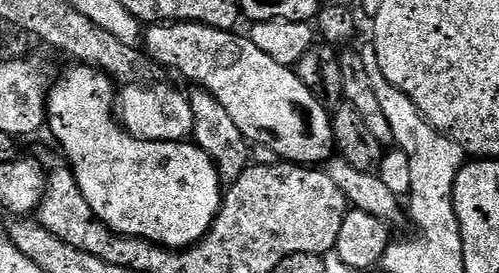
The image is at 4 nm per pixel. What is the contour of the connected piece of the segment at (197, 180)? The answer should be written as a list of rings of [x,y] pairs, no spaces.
[[[72,64],[69,67],[69,70],[57,82],[55,79],[55,82],[51,85],[48,94],[46,126],[49,131],[52,129],[52,134],[56,137],[57,144],[64,149],[64,154],[68,157],[66,159],[67,165],[70,167],[72,175],[76,177],[78,188],[82,192],[82,196],[86,196],[86,204],[90,204],[94,216],[98,216],[100,222],[105,222],[114,234],[123,234],[125,238],[144,238],[148,242],[166,246],[168,249],[177,252],[196,245],[203,238],[204,233],[212,226],[212,221],[216,219],[216,214],[220,210],[222,201],[222,183],[214,164],[210,160],[210,156],[206,156],[206,152],[202,152],[202,148],[198,148],[188,140],[182,142],[151,142],[150,140],[132,137],[116,121],[114,115],[114,83],[112,79],[107,78],[101,70],[96,70],[93,66]]]

